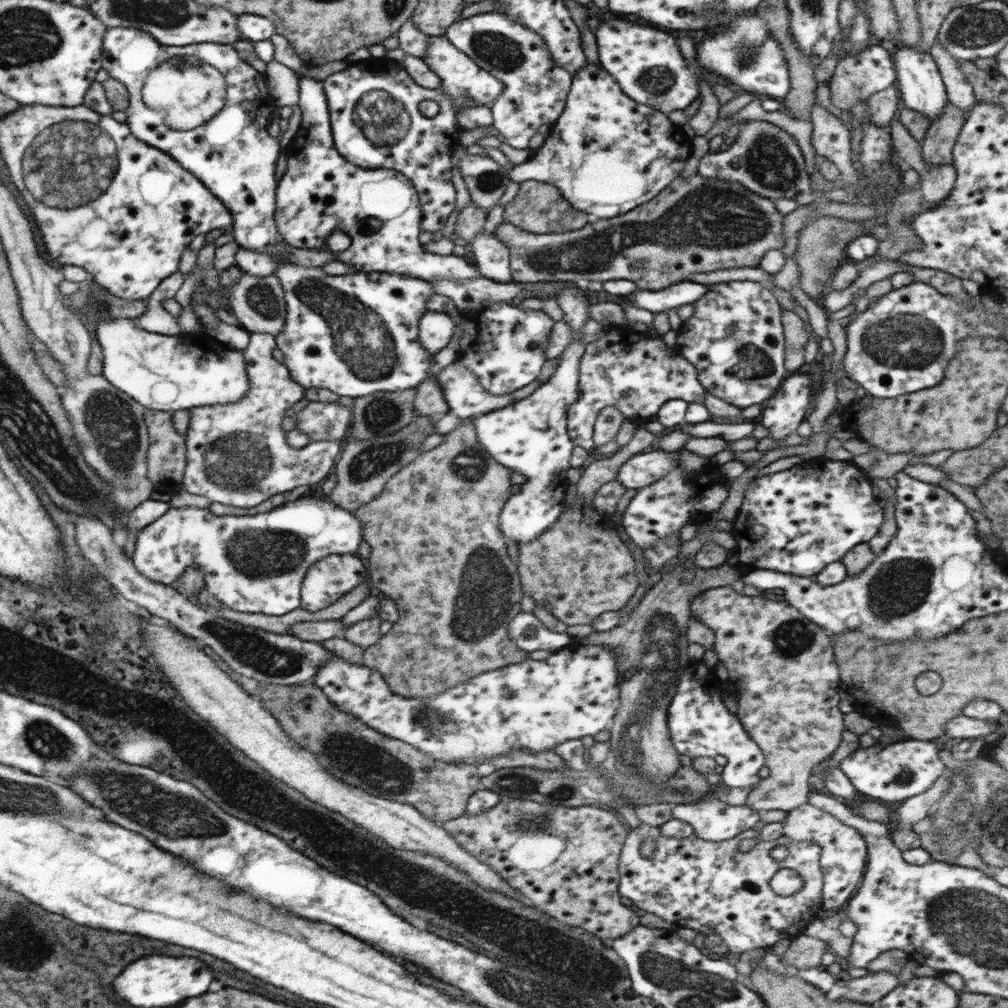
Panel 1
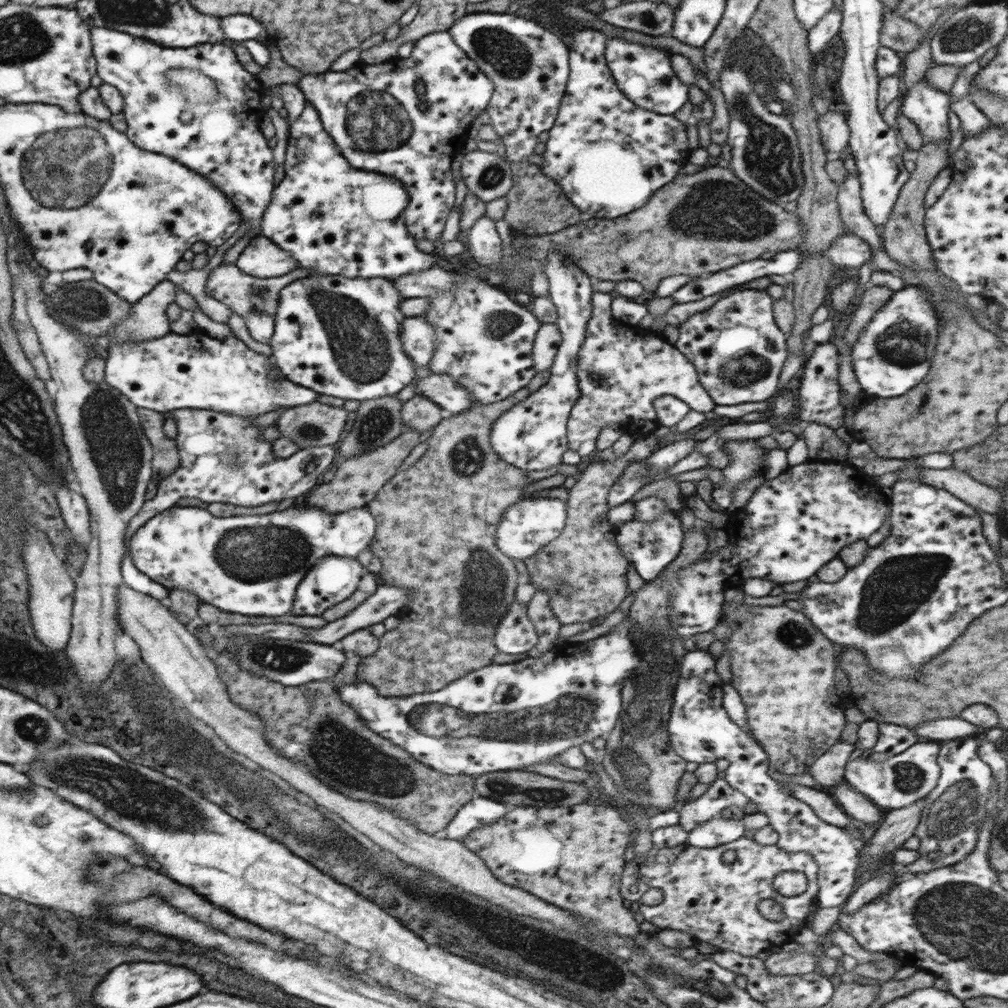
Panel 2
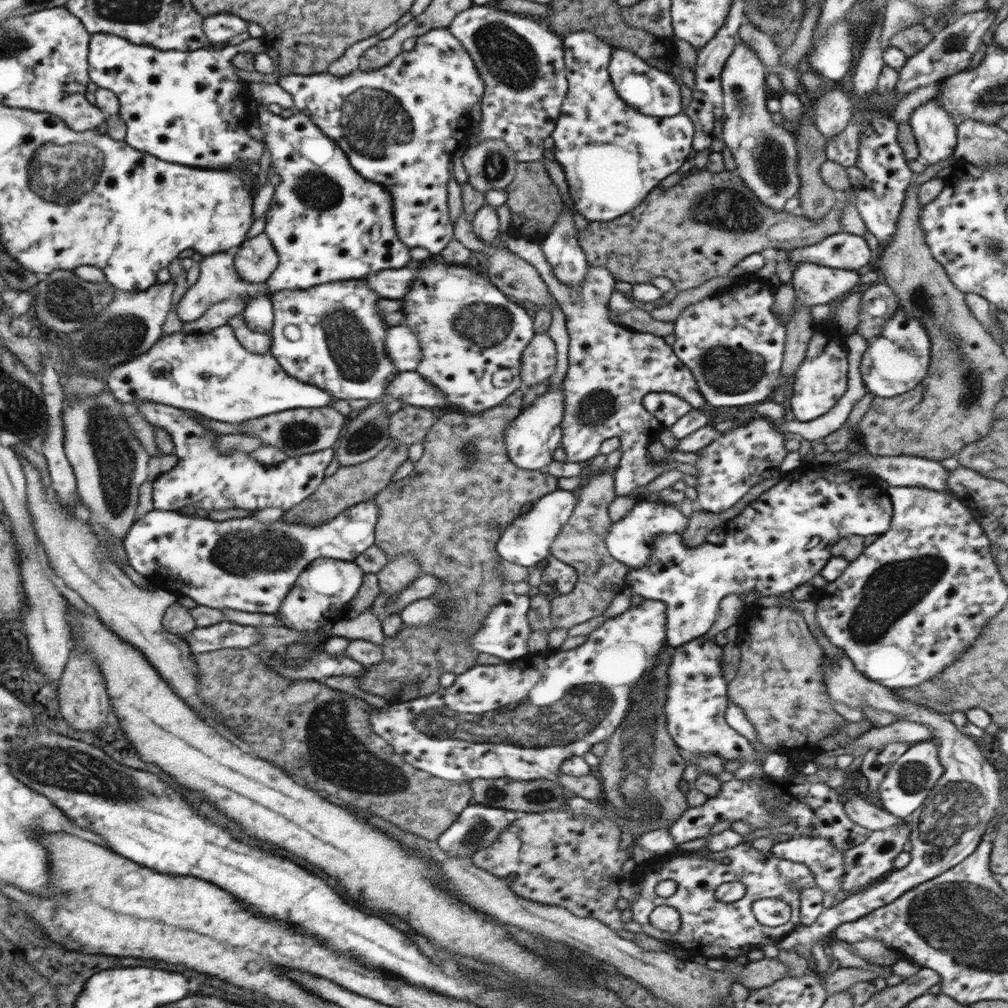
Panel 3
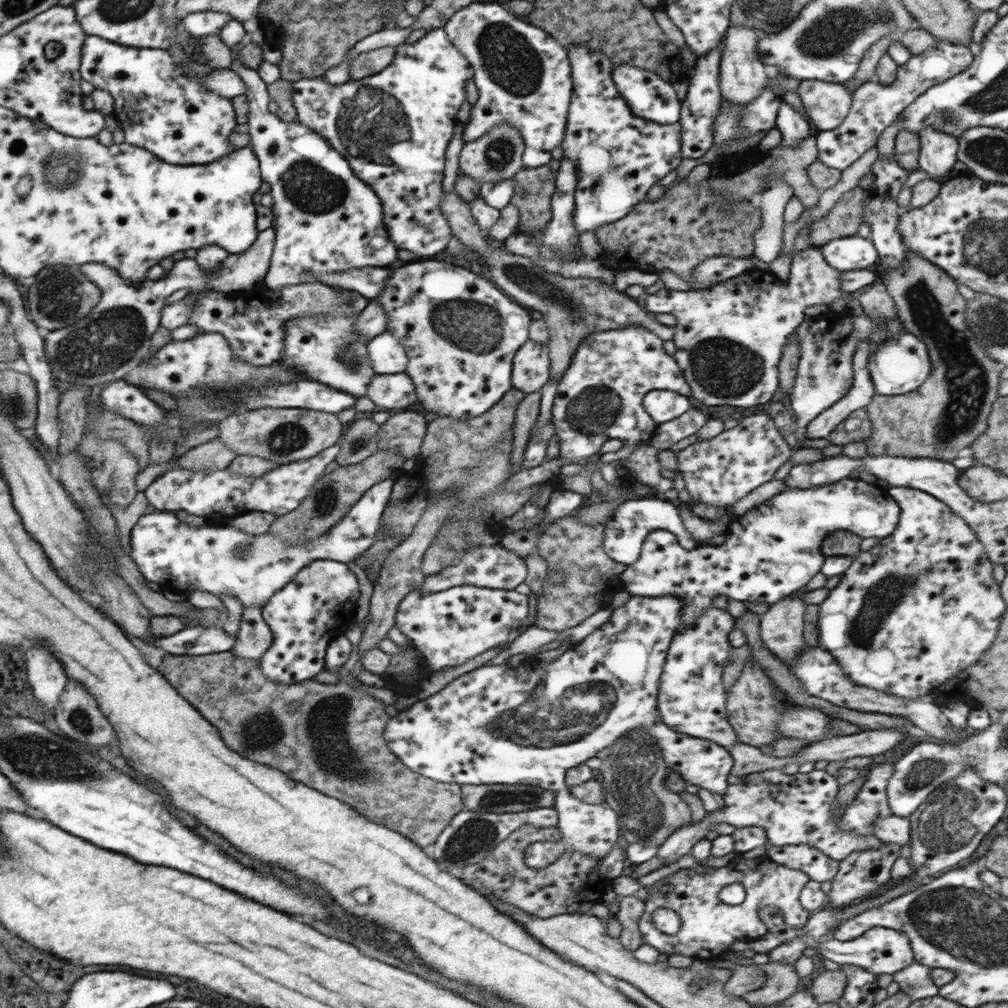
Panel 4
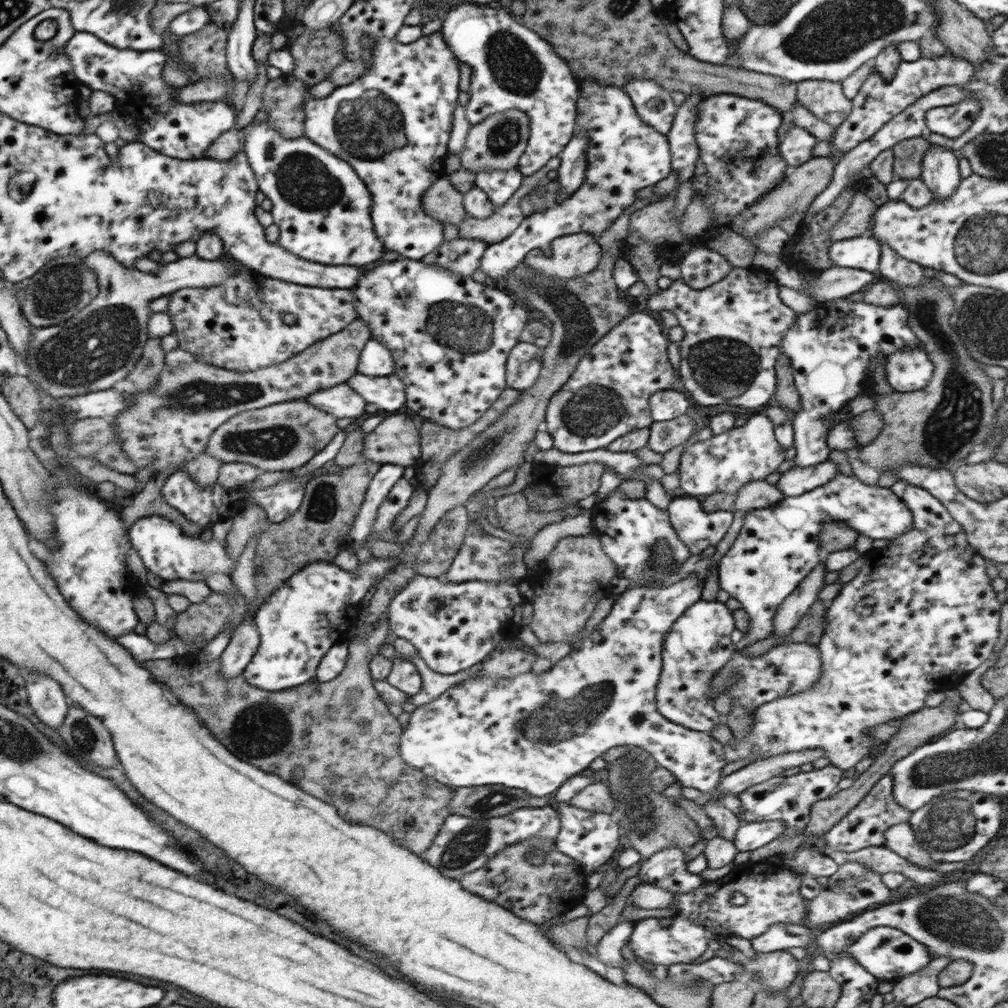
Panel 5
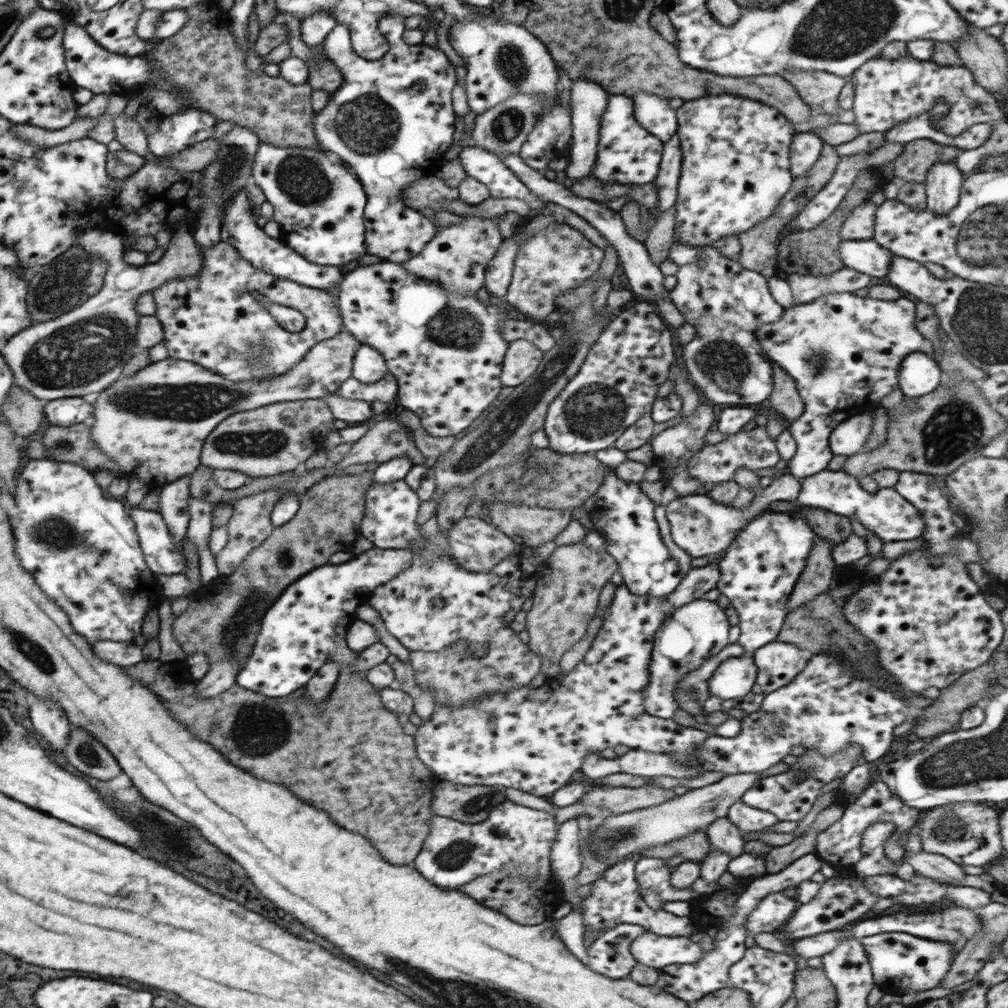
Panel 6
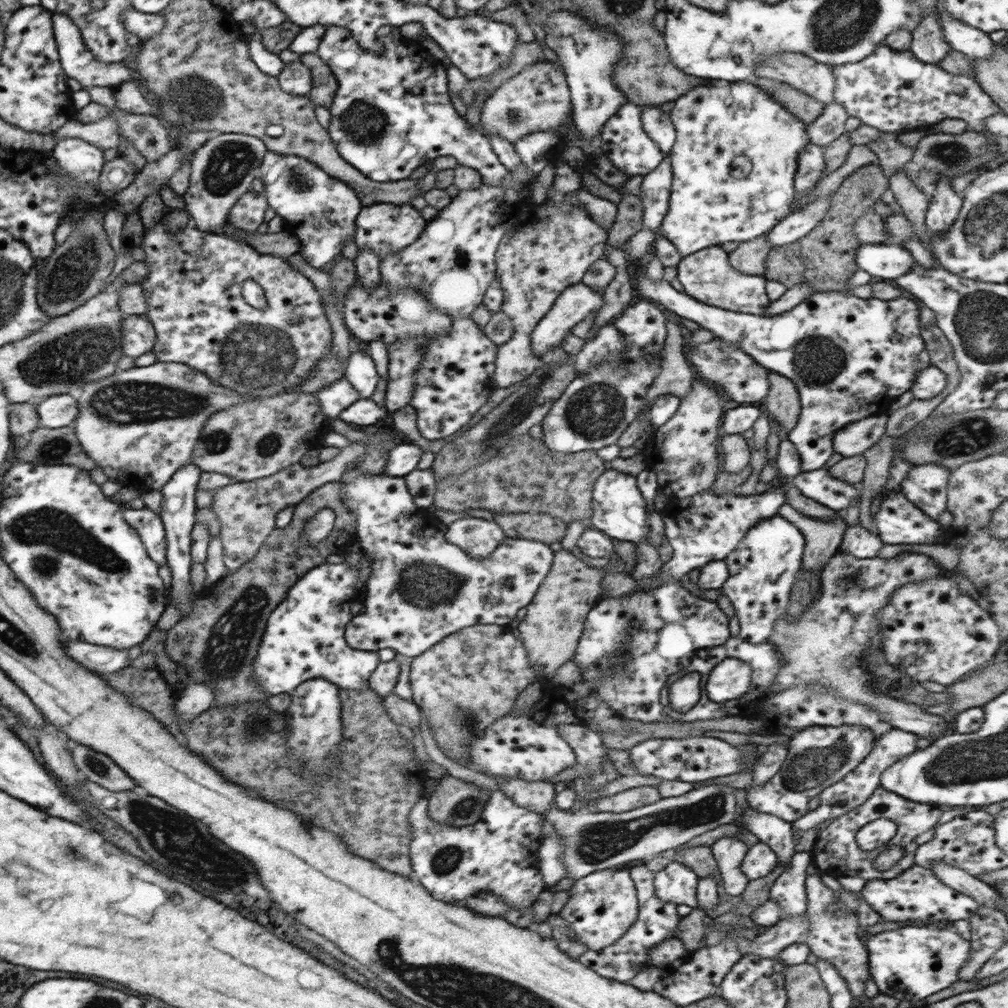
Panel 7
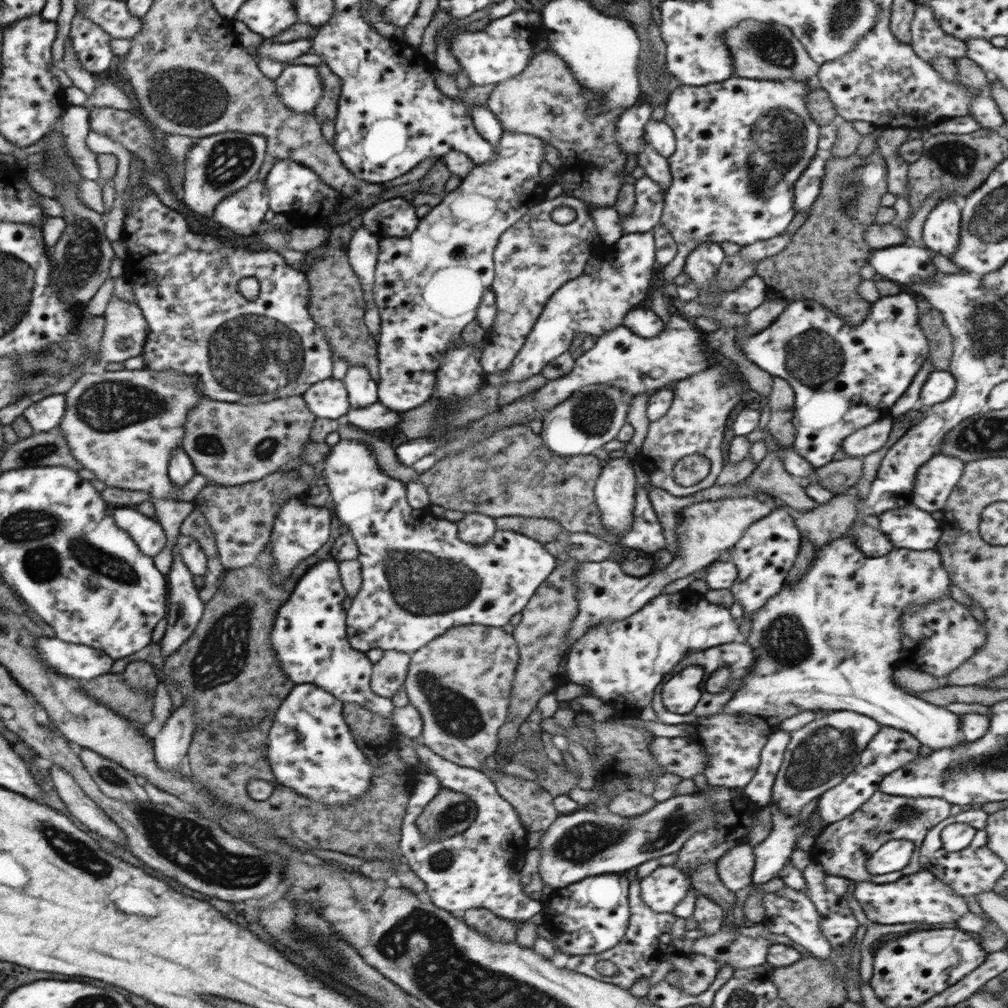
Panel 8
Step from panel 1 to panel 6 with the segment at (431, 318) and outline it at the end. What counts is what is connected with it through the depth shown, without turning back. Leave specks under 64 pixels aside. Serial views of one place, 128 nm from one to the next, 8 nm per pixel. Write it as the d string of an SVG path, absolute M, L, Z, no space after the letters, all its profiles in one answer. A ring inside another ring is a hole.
M361 345L356 350L352 362L352 377L362 383L374 383L389 372L384 355L368 345Z

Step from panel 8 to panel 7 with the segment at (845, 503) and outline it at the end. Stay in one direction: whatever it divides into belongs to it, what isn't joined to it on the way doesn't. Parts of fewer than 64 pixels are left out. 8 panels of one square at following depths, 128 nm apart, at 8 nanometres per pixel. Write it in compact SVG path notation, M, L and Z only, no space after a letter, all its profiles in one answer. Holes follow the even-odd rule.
M786 502L778 509L777 514L802 531L806 540L802 568L804 572L808 570L819 576L820 572L824 572L824 566L828 564L828 560L836 554L842 544L848 527L844 520L844 512L840 512L834 520L816 520L816 518L804 516Z

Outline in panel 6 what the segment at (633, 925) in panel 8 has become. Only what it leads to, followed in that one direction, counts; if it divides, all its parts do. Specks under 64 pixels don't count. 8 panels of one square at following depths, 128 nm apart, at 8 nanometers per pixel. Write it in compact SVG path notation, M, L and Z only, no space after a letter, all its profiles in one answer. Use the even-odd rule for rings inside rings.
M642 857L635 866L640 896L652 909L662 910L664 901L690 901L694 896L709 895L715 887L698 878L690 887L674 887L670 883L674 867L666 865L662 857ZM639 925L618 926L602 932L587 948L586 964L608 978L627 978L638 964L638 960L632 956L630 945L644 932L648 931Z

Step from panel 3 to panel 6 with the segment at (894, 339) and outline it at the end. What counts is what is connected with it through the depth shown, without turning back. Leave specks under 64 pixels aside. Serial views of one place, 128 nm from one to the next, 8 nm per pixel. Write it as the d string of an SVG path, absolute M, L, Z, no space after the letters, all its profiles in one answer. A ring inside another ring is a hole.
M913 352L900 363L898 387L906 398L918 398L936 390L943 382L940 365L924 352Z

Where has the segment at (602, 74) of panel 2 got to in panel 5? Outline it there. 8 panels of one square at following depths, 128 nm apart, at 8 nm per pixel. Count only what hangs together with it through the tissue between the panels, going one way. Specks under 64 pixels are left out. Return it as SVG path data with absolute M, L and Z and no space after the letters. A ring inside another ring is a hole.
M596 80L579 83L575 132L588 132L588 164L583 184L563 204L545 213L534 212L506 240L486 247L480 257L480 268L492 285L500 287L506 273L522 263L532 249L546 249L560 236L582 232L594 236L606 231L637 200L638 191L660 183L673 170L667 135L640 119L632 99L620 87L602 85Z

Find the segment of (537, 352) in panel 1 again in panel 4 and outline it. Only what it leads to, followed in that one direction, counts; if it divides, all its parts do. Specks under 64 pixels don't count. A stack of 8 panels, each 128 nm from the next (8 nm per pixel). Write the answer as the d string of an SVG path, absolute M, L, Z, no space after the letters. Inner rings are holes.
M424 260L422 264L420 264L420 262L414 262L414 264L412 264L412 262L406 262L406 266L404 266L403 262L402 268L396 268L390 272L390 276L388 276L388 280L386 280L386 284L384 284L384 290L380 293L381 296L371 301L380 304L381 308L384 308L388 314L386 331L396 336L396 339L400 339L400 343L402 343L404 347L407 347L408 366L406 366L404 373L408 374L410 380L414 383L418 403L420 403L420 406L422 406L426 412L436 412L436 414L440 414L441 416L448 416L448 418L465 421L478 415L483 415L513 387L511 381L512 360L516 351L529 340L532 318L529 310L504 294L503 291L488 279L487 275L477 275L469 270L468 265L457 265L456 263L446 264L446 262L436 262L436 260Z

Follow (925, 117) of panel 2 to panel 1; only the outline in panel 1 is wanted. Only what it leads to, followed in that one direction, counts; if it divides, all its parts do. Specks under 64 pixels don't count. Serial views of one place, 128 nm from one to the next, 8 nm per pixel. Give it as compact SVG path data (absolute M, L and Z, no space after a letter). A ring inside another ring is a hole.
M903 46L902 48L898 47L898 50L892 54L892 58L897 72L897 90L901 97L901 106L918 111L930 120L940 118L940 113L944 111L944 105L948 102L948 98L945 84L932 55L916 51L913 47Z

